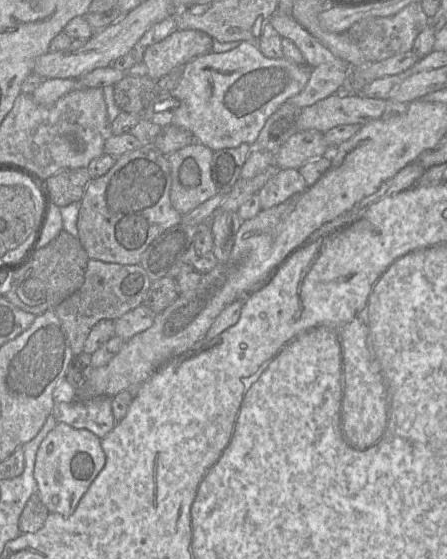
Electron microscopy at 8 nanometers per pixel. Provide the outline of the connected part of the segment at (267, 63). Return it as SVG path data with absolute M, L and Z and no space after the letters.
M241 42L235 49L196 57L183 67L183 74L178 85L171 91L179 100L172 124L189 130L194 142L198 142L210 150L236 148L242 143L254 145L258 135L268 118L273 115L289 98L300 93L306 86L312 68L307 64L299 65L282 58L265 57L256 43Z

